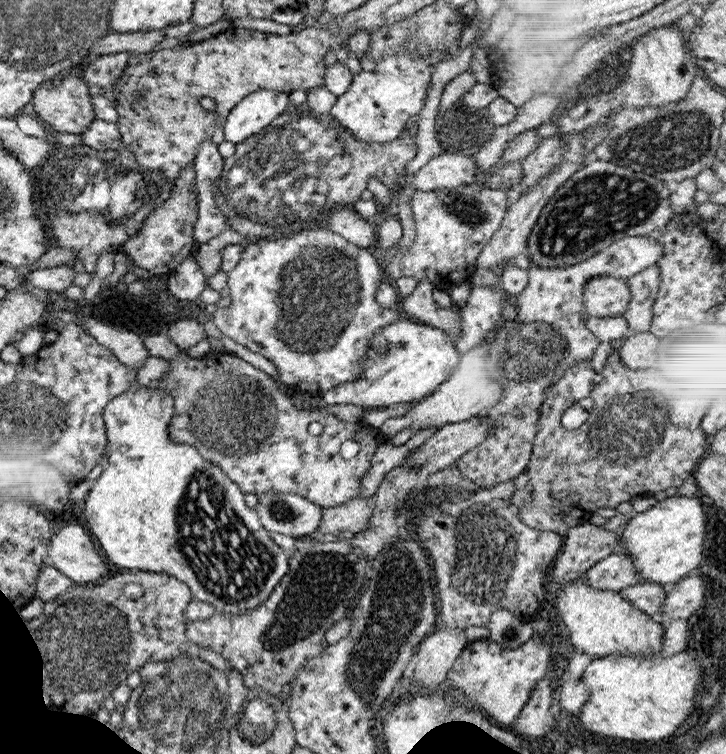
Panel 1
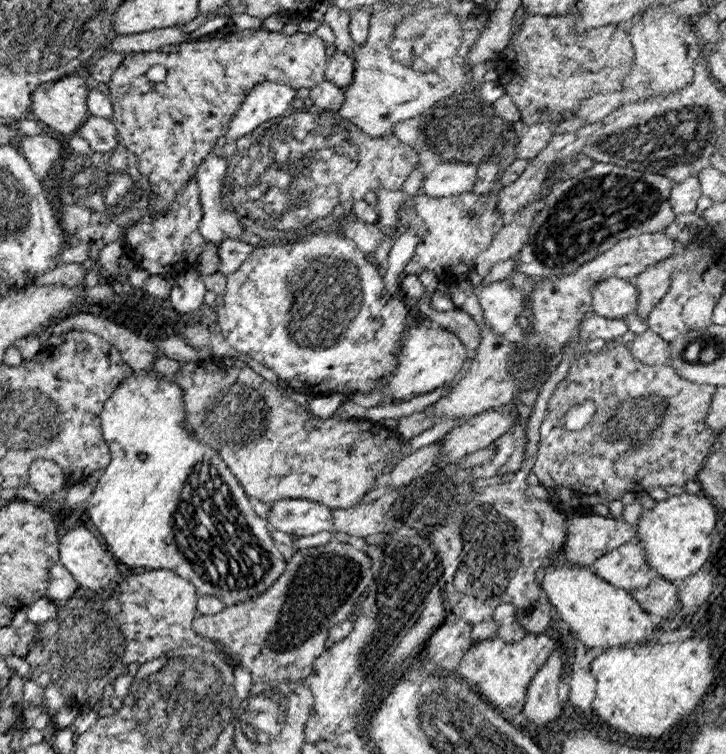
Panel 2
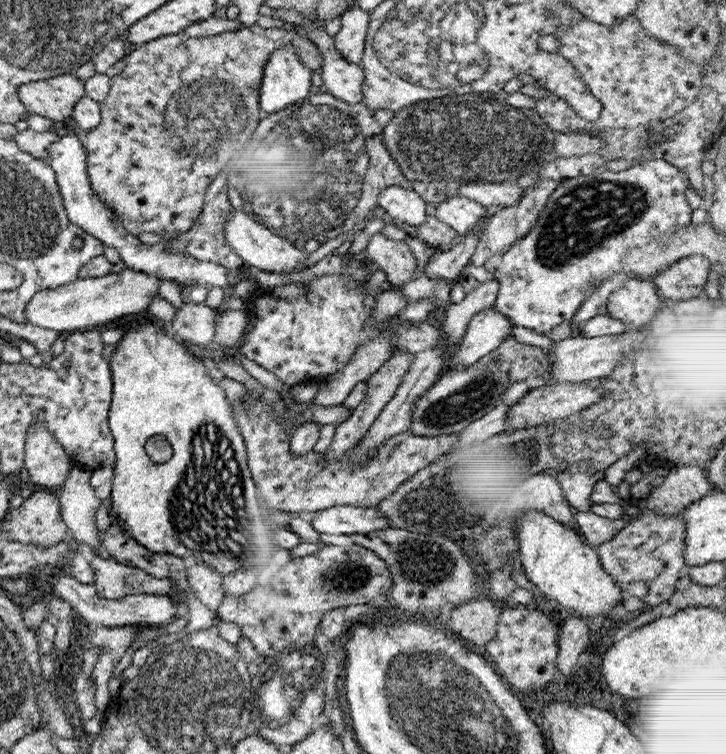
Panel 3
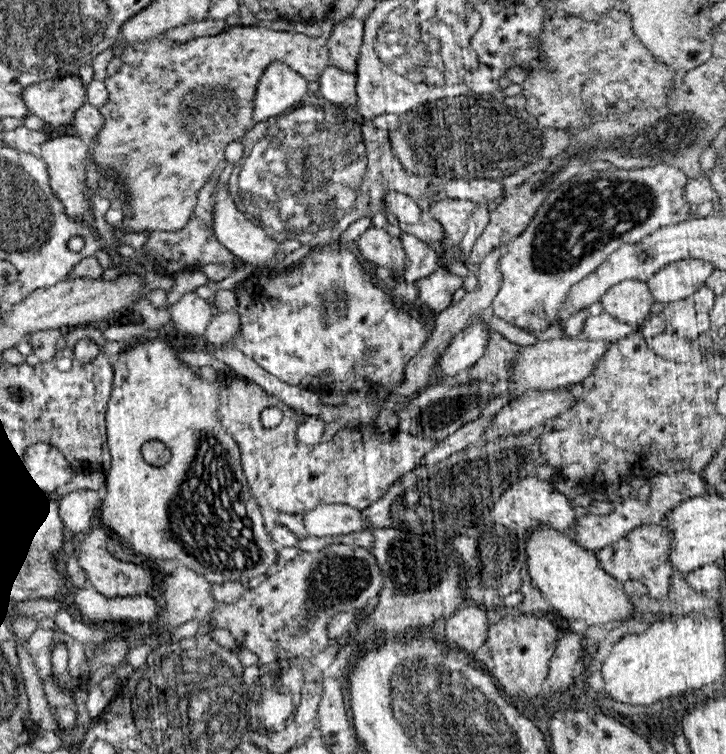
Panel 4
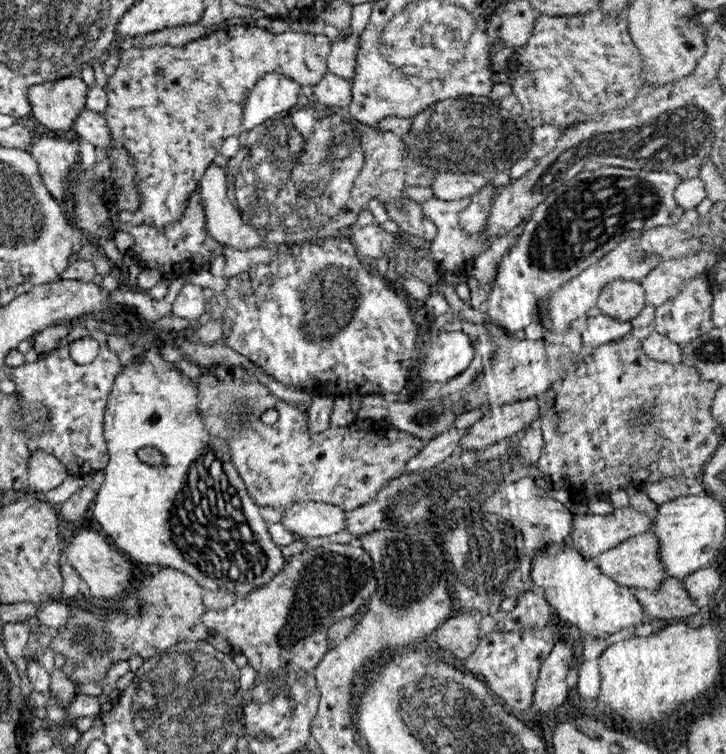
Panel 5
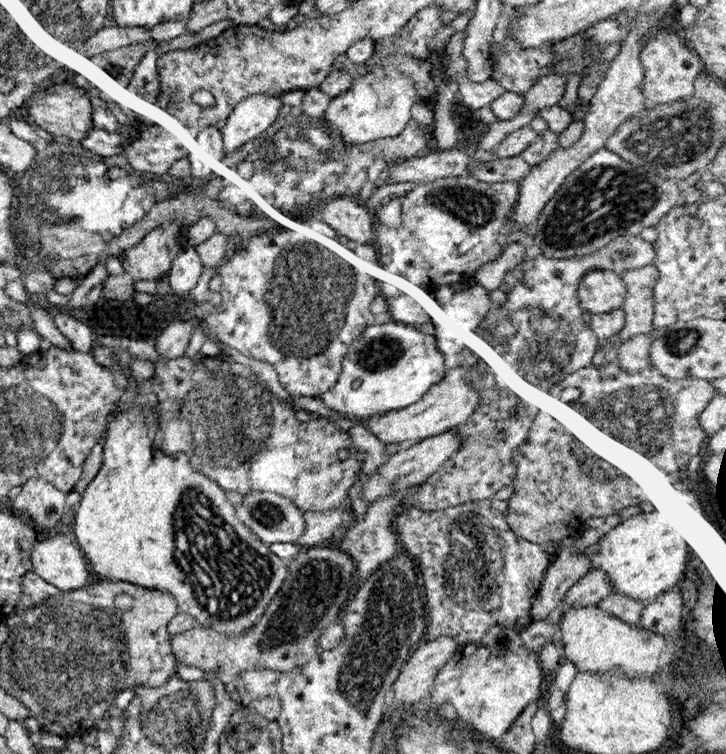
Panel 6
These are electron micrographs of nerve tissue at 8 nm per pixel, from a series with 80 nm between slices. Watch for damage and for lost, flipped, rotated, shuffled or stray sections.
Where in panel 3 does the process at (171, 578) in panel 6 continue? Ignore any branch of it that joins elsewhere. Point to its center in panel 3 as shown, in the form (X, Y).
(203, 500)

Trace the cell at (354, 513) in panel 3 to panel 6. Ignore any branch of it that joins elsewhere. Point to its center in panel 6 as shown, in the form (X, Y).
(273, 519)

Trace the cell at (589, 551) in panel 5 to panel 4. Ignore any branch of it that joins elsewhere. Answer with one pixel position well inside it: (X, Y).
(593, 532)

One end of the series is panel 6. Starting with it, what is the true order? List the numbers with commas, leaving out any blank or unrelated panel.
6, 1, 2, 5, 4, 3

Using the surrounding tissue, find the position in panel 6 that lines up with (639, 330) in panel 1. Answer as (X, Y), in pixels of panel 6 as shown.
(642, 326)

